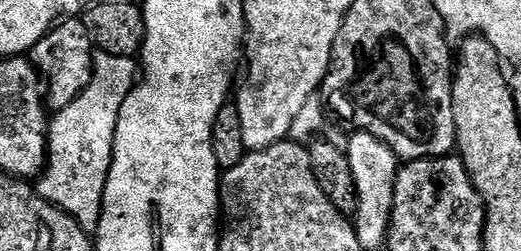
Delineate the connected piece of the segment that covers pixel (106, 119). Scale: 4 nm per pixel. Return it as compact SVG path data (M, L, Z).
M95 50L92 81L72 105L57 112L51 120L47 163L37 180L36 190L42 199L68 212L89 235L98 230L102 198L112 165L116 121L137 77L138 65L132 57L116 57Z

